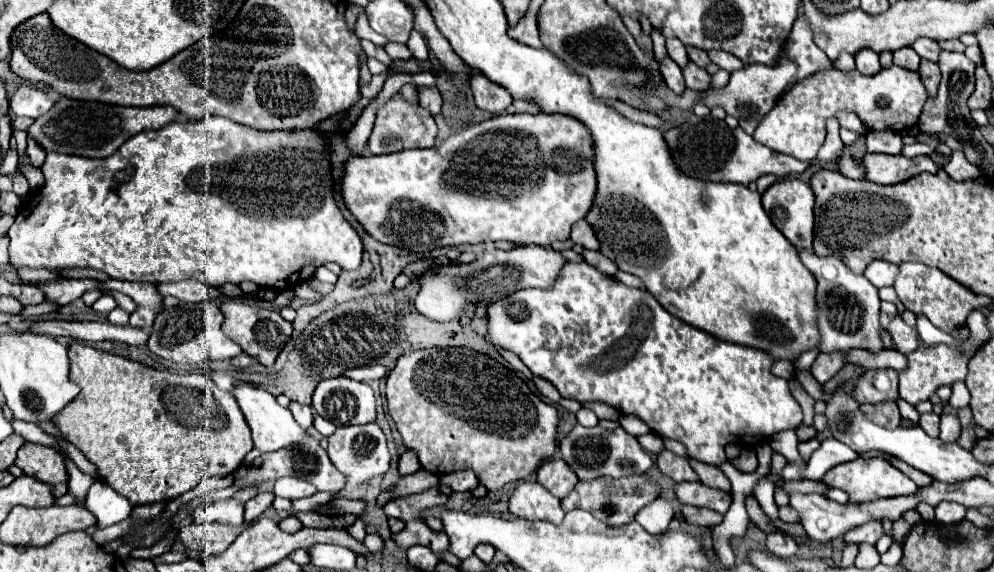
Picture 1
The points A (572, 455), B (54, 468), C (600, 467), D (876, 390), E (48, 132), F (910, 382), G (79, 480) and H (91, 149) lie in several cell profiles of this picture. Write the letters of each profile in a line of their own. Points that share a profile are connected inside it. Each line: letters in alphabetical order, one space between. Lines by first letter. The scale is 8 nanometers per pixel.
A C
B
D
E H
F
G

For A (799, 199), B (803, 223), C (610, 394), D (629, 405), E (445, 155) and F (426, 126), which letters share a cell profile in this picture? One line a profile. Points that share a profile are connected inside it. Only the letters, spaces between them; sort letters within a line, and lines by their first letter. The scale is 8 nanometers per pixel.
A B
C D
E
F

